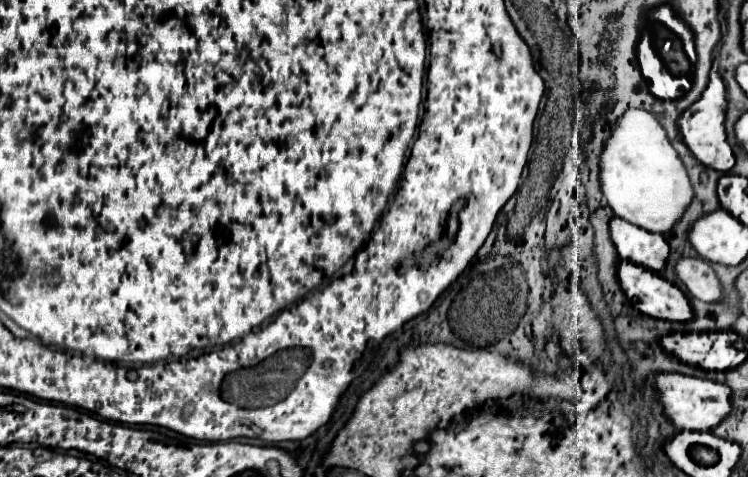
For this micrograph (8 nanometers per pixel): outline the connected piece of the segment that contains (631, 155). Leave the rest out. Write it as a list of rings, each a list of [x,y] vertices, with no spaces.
[[[628,109],[616,119],[598,159],[600,187],[608,205],[618,217],[638,227],[666,233],[692,201],[692,187],[682,161],[656,117],[644,109]]]

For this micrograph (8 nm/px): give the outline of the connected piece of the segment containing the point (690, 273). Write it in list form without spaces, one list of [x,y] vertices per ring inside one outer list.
[[[680,257],[674,265],[676,277],[686,285],[692,297],[702,301],[720,301],[722,289],[708,261],[700,257]]]

